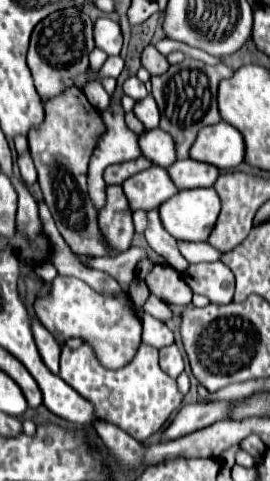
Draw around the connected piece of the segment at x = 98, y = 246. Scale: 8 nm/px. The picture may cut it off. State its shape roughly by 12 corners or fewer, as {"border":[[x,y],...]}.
{"border":[[80,89],[28,135],[38,185],[74,253],[114,257],[88,195],[106,127]]}

